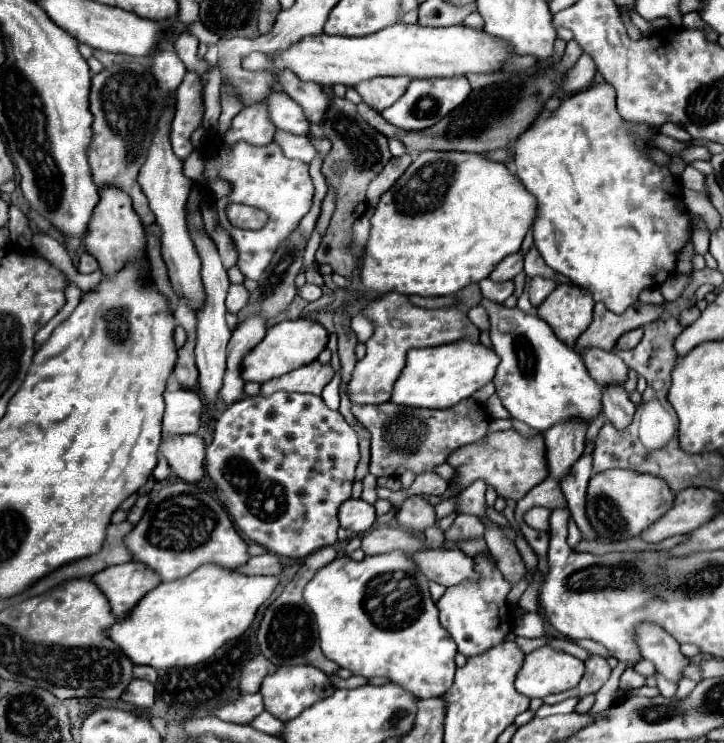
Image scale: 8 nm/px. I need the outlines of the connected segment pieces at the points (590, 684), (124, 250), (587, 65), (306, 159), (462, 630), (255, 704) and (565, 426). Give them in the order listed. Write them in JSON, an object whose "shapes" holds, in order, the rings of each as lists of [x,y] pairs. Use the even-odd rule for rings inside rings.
{"shapes":[[[[593,655],[593,659],[589,659],[585,663],[585,675],[583,675],[583,679],[579,681],[577,687],[563,691],[563,693],[547,695],[543,699],[543,703],[559,703],[567,697],[585,697],[589,693],[597,693],[605,685],[605,681],[609,679],[609,675],[611,675],[611,667],[607,665],[607,661],[599,655]]],[[[107,185],[99,189],[99,193],[101,193],[99,203],[89,221],[87,235],[83,235],[83,245],[85,245],[85,251],[97,259],[101,271],[105,275],[113,275],[125,263],[145,257],[145,251],[141,251],[145,249],[145,231],[137,213],[131,207],[131,197],[127,193],[123,193],[115,185]]],[[[583,53],[581,59],[575,63],[575,67],[567,73],[565,81],[561,83],[561,89],[567,91],[567,93],[583,91],[583,89],[587,89],[593,83],[595,73],[597,73],[597,65],[595,65],[593,57]]],[[[277,131],[275,141],[281,145],[285,157],[289,157],[289,159],[299,159],[303,163],[311,163],[319,155],[319,151],[313,147],[313,143],[307,137]]],[[[479,553],[475,559],[475,571],[479,571],[479,579],[471,583],[461,583],[455,587],[447,587],[445,595],[437,601],[439,621],[449,631],[453,641],[457,643],[459,653],[465,657],[483,655],[487,649],[505,641],[511,633],[511,605],[507,603],[507,593],[511,585],[503,579],[499,567],[495,567],[495,557],[491,553]]],[[[259,693],[239,695],[235,701],[225,703],[213,711],[215,717],[237,725],[249,725],[259,713],[263,713],[263,699]]],[[[567,421],[543,433],[547,471],[557,481],[561,481],[571,471],[571,465],[581,457],[585,449],[585,431],[587,423]]]]}

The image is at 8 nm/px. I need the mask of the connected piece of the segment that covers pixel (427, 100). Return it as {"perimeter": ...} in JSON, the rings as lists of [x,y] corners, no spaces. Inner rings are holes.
{"perimeter":[[[461,75],[451,77],[451,79],[413,79],[411,85],[407,87],[405,95],[399,101],[395,101],[391,107],[383,109],[381,117],[399,129],[421,131],[421,129],[433,127],[449,111],[453,111],[457,105],[461,105],[469,93],[471,93],[469,81]]]}

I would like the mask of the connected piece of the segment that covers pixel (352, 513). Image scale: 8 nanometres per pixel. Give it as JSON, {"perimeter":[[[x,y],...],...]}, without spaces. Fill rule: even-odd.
{"perimeter":[[[347,499],[339,507],[339,523],[343,529],[363,533],[373,525],[373,521],[375,521],[375,509],[363,499]]]}

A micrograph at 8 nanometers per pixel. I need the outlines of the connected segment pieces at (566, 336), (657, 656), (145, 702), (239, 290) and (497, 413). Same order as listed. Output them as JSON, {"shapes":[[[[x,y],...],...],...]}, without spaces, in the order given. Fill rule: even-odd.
{"shapes":[[[[561,283],[537,307],[537,315],[551,325],[555,335],[567,347],[573,347],[575,341],[579,339],[579,335],[591,323],[593,305],[595,303],[585,289]]],[[[641,623],[635,631],[635,643],[641,657],[655,663],[657,673],[675,683],[681,679],[681,669],[687,665],[687,659],[679,651],[679,643],[667,635],[667,631],[655,623]]],[[[133,679],[133,681],[129,683],[129,687],[123,691],[121,699],[123,699],[125,703],[135,705],[135,707],[149,709],[149,707],[153,707],[153,703],[155,703],[155,687],[153,687],[153,683],[149,683],[149,681]]],[[[231,285],[229,293],[227,293],[227,301],[225,301],[227,311],[237,315],[247,305],[247,299],[249,299],[249,291],[243,285]]],[[[491,395],[491,397],[487,399],[485,409],[487,409],[487,413],[489,413],[493,419],[509,419],[509,417],[511,417],[509,411],[503,407],[503,403],[501,403],[501,399],[499,399],[497,395]]]]}

